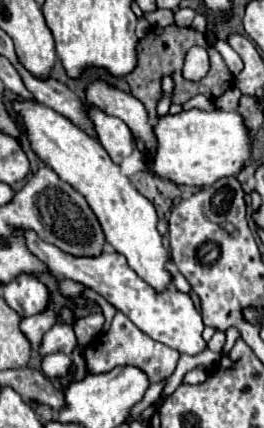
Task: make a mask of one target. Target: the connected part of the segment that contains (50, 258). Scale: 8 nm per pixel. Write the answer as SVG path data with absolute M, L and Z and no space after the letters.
M22 232L26 236L26 246L34 256L38 256L44 264L48 264L50 272L54 276L66 276L72 280L78 280L98 292L102 298L106 298L112 306L116 306L124 316L128 316L142 332L146 332L152 340L162 342L178 352L196 356L206 348L206 342L202 338L202 316L194 308L192 298L188 294L182 294L178 290L166 292L166 296L158 296L154 288L150 288L128 264L124 256L118 256L118 252L104 252L98 258L76 258L54 244L42 242L34 232Z

